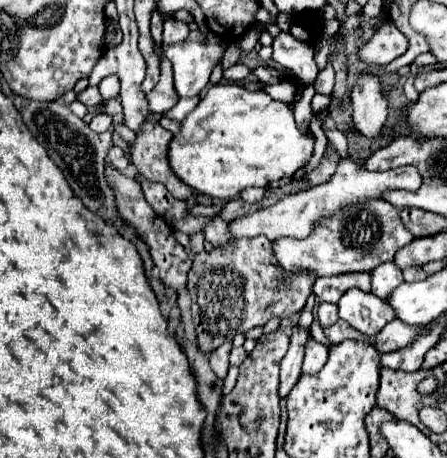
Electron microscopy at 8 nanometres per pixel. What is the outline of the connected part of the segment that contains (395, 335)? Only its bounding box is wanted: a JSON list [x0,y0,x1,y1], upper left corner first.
[374,319,428,353]

